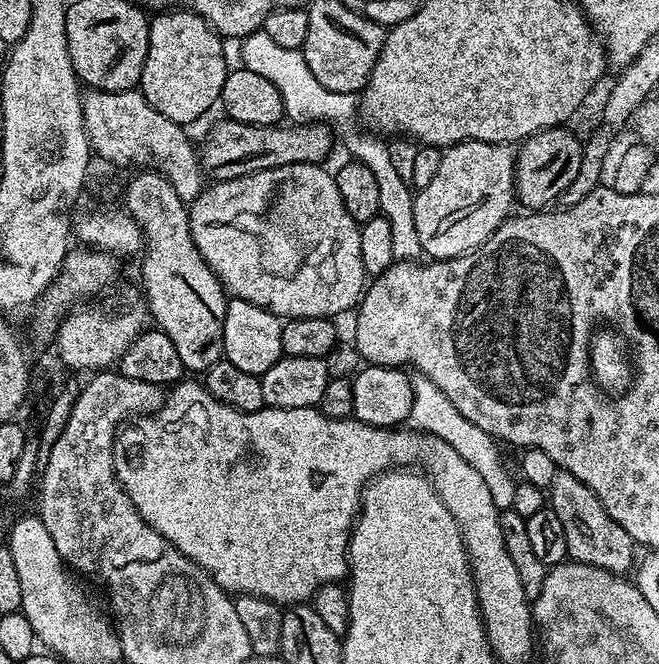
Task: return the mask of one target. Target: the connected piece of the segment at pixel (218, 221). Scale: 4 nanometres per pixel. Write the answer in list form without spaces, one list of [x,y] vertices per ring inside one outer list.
[[[283,164],[277,168],[267,168],[261,172],[252,172],[248,176],[239,176],[233,180],[222,180],[213,183],[213,185],[213,188],[210,188],[210,186],[205,187],[200,193],[200,196],[190,204],[188,209],[188,225],[190,226],[190,234],[192,235],[194,246],[202,254],[202,258],[208,263],[210,270],[220,279],[220,283],[224,285],[225,293],[227,293],[229,297],[250,302],[254,306],[264,308],[266,311],[272,312],[275,316],[279,316],[284,320],[297,320],[298,318],[322,318],[323,316],[337,318],[336,316],[342,315],[343,312],[349,311],[348,313],[351,313],[353,309],[359,305],[360,298],[363,296],[366,287],[366,273],[364,271],[364,267],[362,266],[362,238],[360,237],[360,225],[356,223],[354,218],[350,218],[350,213],[346,211],[346,206],[342,206],[342,194],[338,194],[336,178],[331,171],[327,172],[327,170],[324,169],[324,166],[321,166],[320,164]]]

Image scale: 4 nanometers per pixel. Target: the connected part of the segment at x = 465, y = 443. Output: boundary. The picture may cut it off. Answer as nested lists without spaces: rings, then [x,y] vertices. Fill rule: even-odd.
[[[415,373],[412,376],[412,389],[414,390],[414,402],[406,421],[407,427],[411,431],[440,437],[448,445],[453,446],[454,450],[458,451],[458,455],[464,458],[484,479],[485,485],[489,487],[490,498],[493,499],[496,508],[511,509],[517,483],[515,479],[512,480],[504,466],[496,438],[486,434],[469,419],[464,418],[458,412],[458,408],[446,397],[446,394],[443,394],[442,390],[422,373]]]

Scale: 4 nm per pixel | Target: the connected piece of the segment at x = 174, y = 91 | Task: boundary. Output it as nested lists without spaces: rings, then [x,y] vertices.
[[[164,10],[151,17],[148,25],[148,49],[146,62],[142,66],[142,74],[138,90],[166,118],[183,126],[190,126],[199,116],[204,116],[220,99],[223,83],[230,71],[230,64],[224,57],[225,41],[215,32],[197,12],[187,10]]]

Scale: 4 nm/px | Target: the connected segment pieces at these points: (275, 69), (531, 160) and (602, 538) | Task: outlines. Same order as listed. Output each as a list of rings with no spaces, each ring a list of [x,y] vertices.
[[[262,30],[254,32],[242,41],[240,54],[241,65],[256,74],[267,78],[283,100],[285,117],[296,124],[327,123],[341,128],[344,146],[353,159],[361,161],[373,171],[377,179],[378,198],[381,215],[390,222],[393,233],[393,249],[397,259],[417,259],[421,255],[421,242],[418,239],[417,227],[414,223],[413,202],[415,195],[409,183],[402,179],[388,153],[388,142],[375,133],[362,130],[356,125],[356,118],[360,115],[360,100],[355,93],[327,90],[326,86],[318,82],[318,78],[310,71],[306,64],[302,50],[289,50],[274,43],[270,36]]]
[[[567,127],[547,128],[536,132],[519,145],[516,154],[516,191],[515,199],[525,204],[528,210],[544,210],[555,205],[562,190],[574,182],[578,166],[582,166],[584,145],[581,137],[567,132]]]
[[[557,471],[554,482],[546,490],[546,496],[554,514],[558,514],[558,518],[566,530],[566,550],[569,561],[589,564],[617,574],[628,574],[633,571],[634,545],[630,534],[626,534],[626,530],[622,530],[622,526],[618,526],[618,522],[614,522],[614,518],[610,518],[610,514],[606,514],[602,502],[598,502],[595,494],[582,482],[578,482],[578,478],[574,478],[574,474]]]

